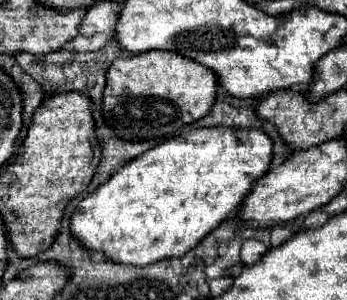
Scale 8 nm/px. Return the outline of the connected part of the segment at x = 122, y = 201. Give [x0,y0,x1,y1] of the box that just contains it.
[70,126,272,266]

